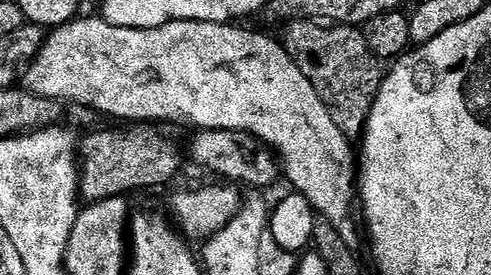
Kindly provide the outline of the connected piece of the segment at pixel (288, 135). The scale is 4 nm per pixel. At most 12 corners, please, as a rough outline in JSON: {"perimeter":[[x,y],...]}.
{"perimeter":[[77,18],[27,91],[238,130],[353,250],[358,156],[283,43]]}

